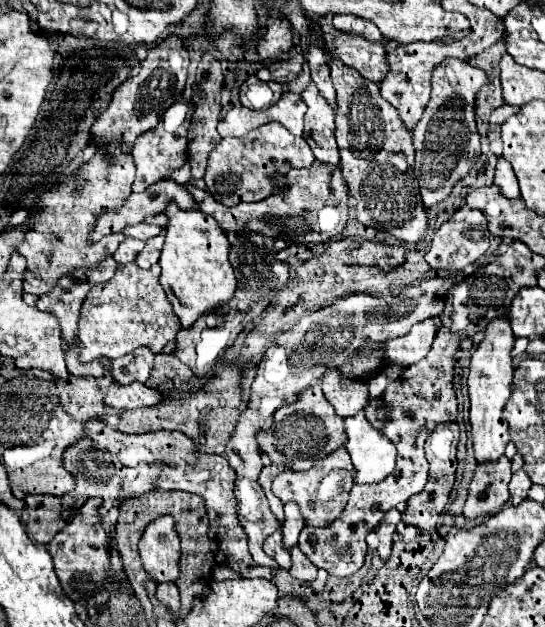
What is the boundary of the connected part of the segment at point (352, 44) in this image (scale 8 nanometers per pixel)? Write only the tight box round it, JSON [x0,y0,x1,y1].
[319,20,389,82]

